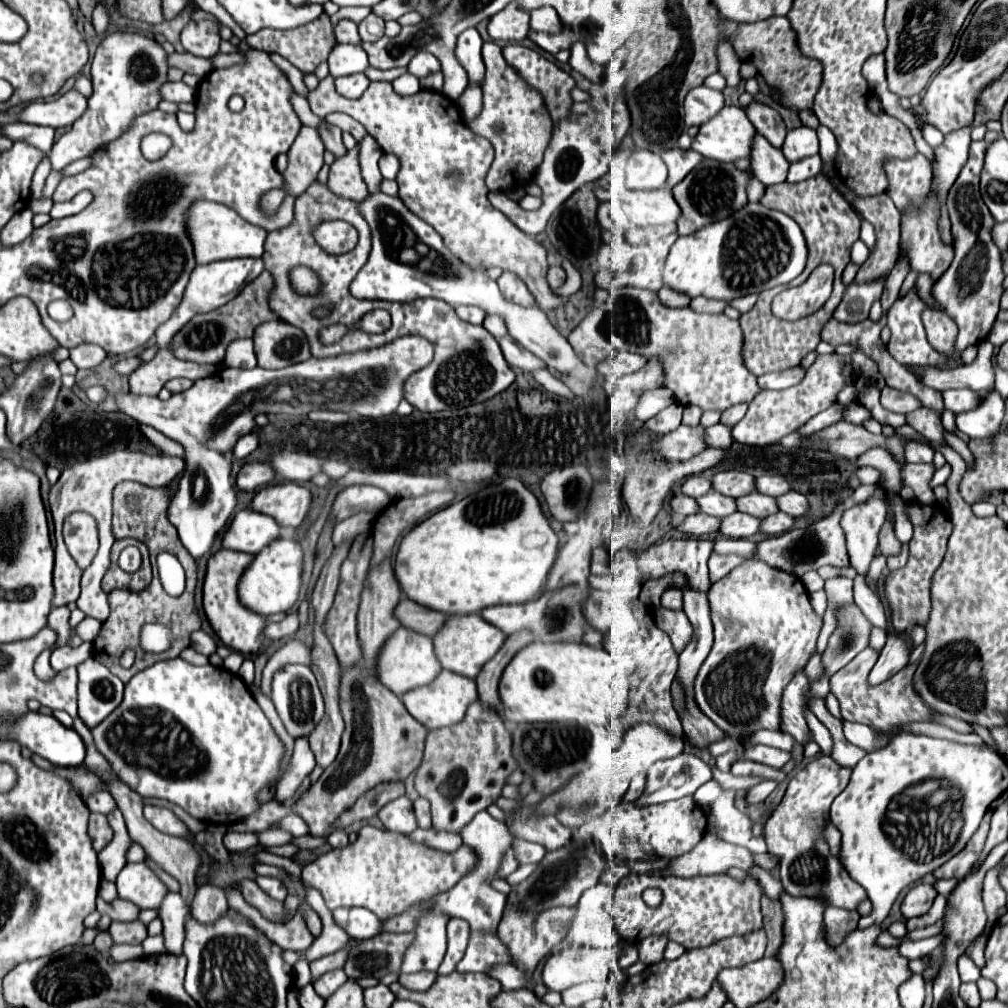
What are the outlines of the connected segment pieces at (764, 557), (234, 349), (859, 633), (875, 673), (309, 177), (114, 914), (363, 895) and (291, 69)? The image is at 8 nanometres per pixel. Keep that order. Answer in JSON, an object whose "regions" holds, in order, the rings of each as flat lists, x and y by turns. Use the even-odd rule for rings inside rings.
{"regions":[[[859,485,855,489,853,497,841,501,839,507,829,517,825,517,825,519,817,521,817,523,811,523,805,529,793,527,791,531,783,533,783,535,769,537,769,539,761,541,759,543,759,559,763,563,775,567,775,569,781,569,781,571,797,575,797,577,801,577,803,573,807,573,811,569,823,567,823,565,837,565,837,567,847,565,849,557,847,557,847,551,845,551,845,537,843,537,843,529,839,527,839,519,841,519,845,509,849,509,855,503,867,501,871,495,873,495,873,485]],[[237,339,229,345,229,351,225,355,225,367,245,367,253,369,257,367,257,357,253,353,253,341,251,339]],[[845,607,839,613,839,629,829,637,827,651,821,661,823,667,845,667,859,651,869,645,871,623,863,617,859,607]],[[887,631,889,639,883,647,883,651,879,653,879,659,875,663,875,667,869,673,867,683,871,687,887,681,889,677,893,677,897,671,901,671,907,665,909,659,909,645,905,639,901,639,899,635,895,635,893,631]],[[301,127,295,143,291,145,287,157,289,167,283,173,287,181,287,191,301,195,315,179,324,165,325,146,316,129]],[[117,899,111,905,109,903,99,903,97,911,101,915,109,915,111,921,135,921,137,915,139,915,139,907,135,907,129,901,123,901,123,899]],[[365,825,358,832,357,841,343,848,331,849,305,865,301,879,323,895,329,911,339,907,365,907,385,921,449,891,469,869,475,867,475,863,477,859,473,851,465,845,455,853,443,853,413,843,405,835]],[[270,53,271,60,287,74,290,83,295,92,301,96,307,97,309,90,303,82,303,73,294,67,289,61,277,53]]]}

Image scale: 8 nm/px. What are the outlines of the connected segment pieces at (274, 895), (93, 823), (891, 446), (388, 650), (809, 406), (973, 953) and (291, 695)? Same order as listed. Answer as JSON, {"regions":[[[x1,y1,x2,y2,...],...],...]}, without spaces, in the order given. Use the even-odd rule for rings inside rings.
{"regions":[[[257,877,255,881,257,881,257,885,259,885,265,893,269,893,271,899,281,901,281,903,285,901,287,889,285,889,285,885,283,885,281,881,277,881,277,879,273,879,273,877]],[[99,813,91,815,91,819,89,819,89,837,93,839,93,845,97,847,95,851,101,851,107,843,111,843,113,829,111,829,105,815,99,815]],[[837,421,805,439,811,443,807,449,827,451,827,453,847,457,847,459,857,459,867,449,881,445,889,453,893,453,899,461,903,461,901,435,893,435,891,439,885,439,883,435,873,435,865,427,859,427,847,421]],[[399,627,399,631,395,631,389,637,389,643,385,643,381,657,377,659,377,675,381,675,381,683,399,697,415,687,423,687,431,683,441,673,441,669,443,667,437,661,433,639,405,627]],[[825,355,825,361,815,361,805,379,789,389,783,391,761,391,749,405,749,411,745,417,733,427,733,437,739,443,747,445,769,445,787,433,801,427,805,421,809,421,813,415,825,411,837,397,837,393,843,389,843,375,841,375,841,363,849,361,849,355]],[[982,933,978,938,976,938,972,944,968,947,965,955,968,955,977,967,983,967,985,965,984,949,986,946,988,938,985,933]],[[285,665,273,675,271,683,271,701,293,739,309,737,313,727,323,719,323,697,313,677,313,671,307,665]]]}

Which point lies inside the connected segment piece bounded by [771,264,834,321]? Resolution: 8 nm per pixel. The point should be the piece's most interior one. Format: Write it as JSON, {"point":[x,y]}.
{"point":[794,303]}

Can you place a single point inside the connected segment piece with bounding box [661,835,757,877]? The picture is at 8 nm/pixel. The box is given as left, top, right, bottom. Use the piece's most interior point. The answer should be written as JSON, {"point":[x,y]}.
{"point":[710,857]}

